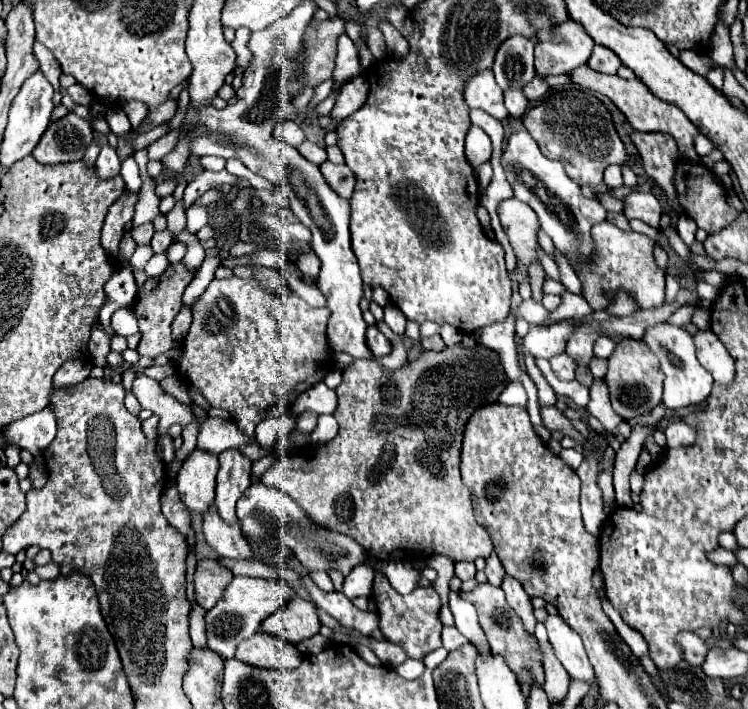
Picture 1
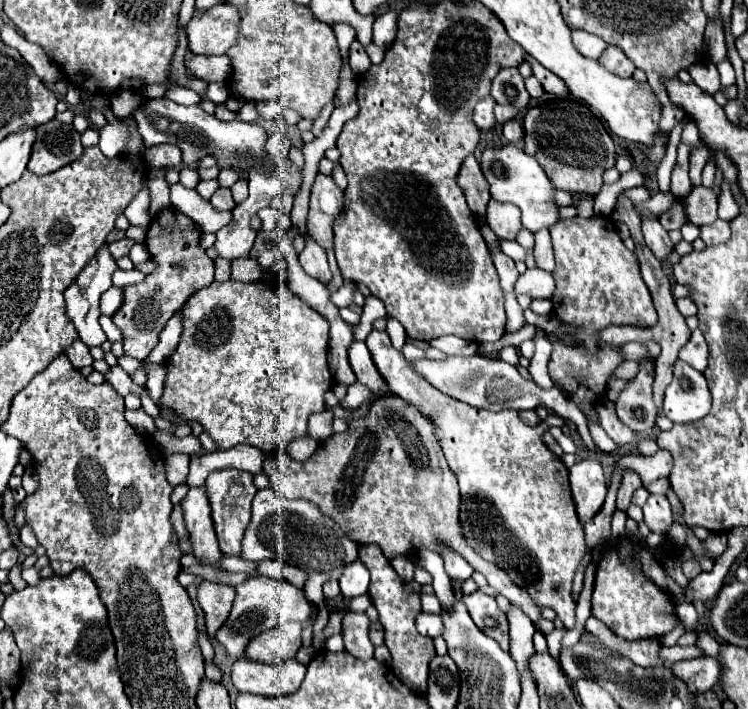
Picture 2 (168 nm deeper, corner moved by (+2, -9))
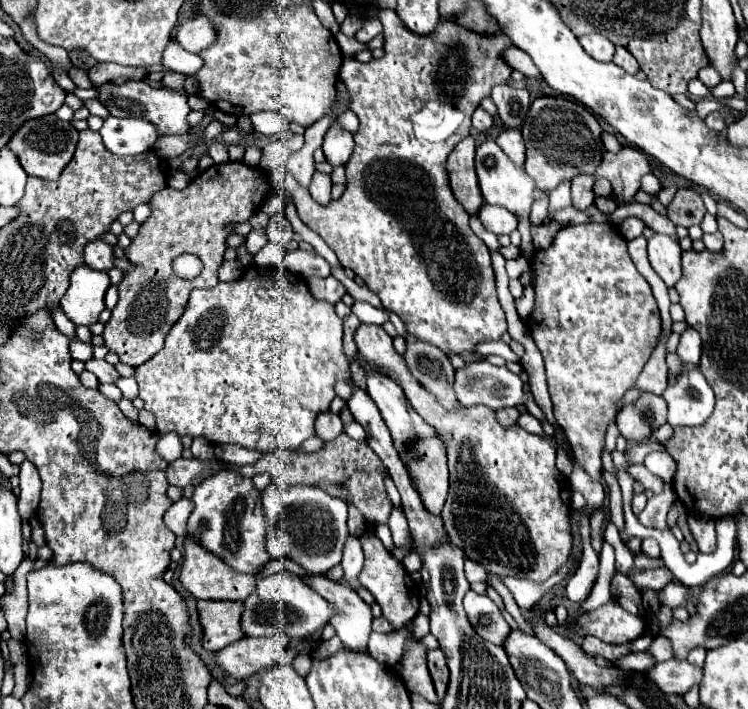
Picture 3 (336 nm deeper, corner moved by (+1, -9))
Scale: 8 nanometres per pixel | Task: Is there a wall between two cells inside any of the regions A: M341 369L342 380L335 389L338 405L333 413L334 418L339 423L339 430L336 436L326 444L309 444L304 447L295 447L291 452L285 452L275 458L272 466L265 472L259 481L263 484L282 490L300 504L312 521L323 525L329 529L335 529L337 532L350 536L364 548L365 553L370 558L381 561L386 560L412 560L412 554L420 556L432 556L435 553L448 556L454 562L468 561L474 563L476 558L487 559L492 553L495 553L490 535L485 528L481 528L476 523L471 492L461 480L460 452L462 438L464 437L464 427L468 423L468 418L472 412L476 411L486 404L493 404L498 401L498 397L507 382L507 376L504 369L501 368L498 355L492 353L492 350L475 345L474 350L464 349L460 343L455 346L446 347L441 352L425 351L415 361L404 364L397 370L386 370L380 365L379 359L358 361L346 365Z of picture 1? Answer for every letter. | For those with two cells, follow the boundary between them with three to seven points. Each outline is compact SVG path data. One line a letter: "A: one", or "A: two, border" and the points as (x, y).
A: one

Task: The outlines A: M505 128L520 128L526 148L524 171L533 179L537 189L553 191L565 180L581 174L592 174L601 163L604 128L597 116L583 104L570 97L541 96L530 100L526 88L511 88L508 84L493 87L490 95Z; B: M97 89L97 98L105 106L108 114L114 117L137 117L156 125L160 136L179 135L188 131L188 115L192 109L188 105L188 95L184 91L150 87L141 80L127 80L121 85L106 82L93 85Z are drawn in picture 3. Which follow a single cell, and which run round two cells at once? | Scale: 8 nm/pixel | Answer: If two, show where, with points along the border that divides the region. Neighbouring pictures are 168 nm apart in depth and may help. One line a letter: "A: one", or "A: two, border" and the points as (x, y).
A: two, border (531, 101), (529, 110), (520, 127)
B: one

